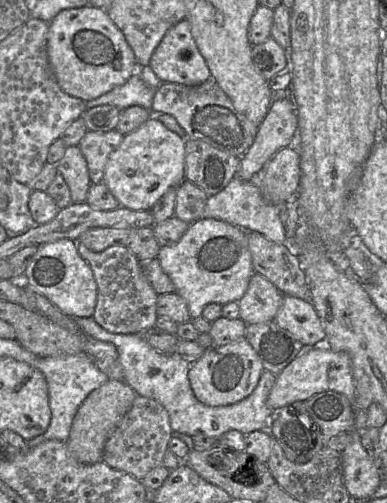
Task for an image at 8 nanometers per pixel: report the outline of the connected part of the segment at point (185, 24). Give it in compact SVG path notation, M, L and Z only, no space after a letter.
M187 19L180 21L167 32L152 54L149 66L165 83L198 86L211 79L210 69L193 39L191 24Z

